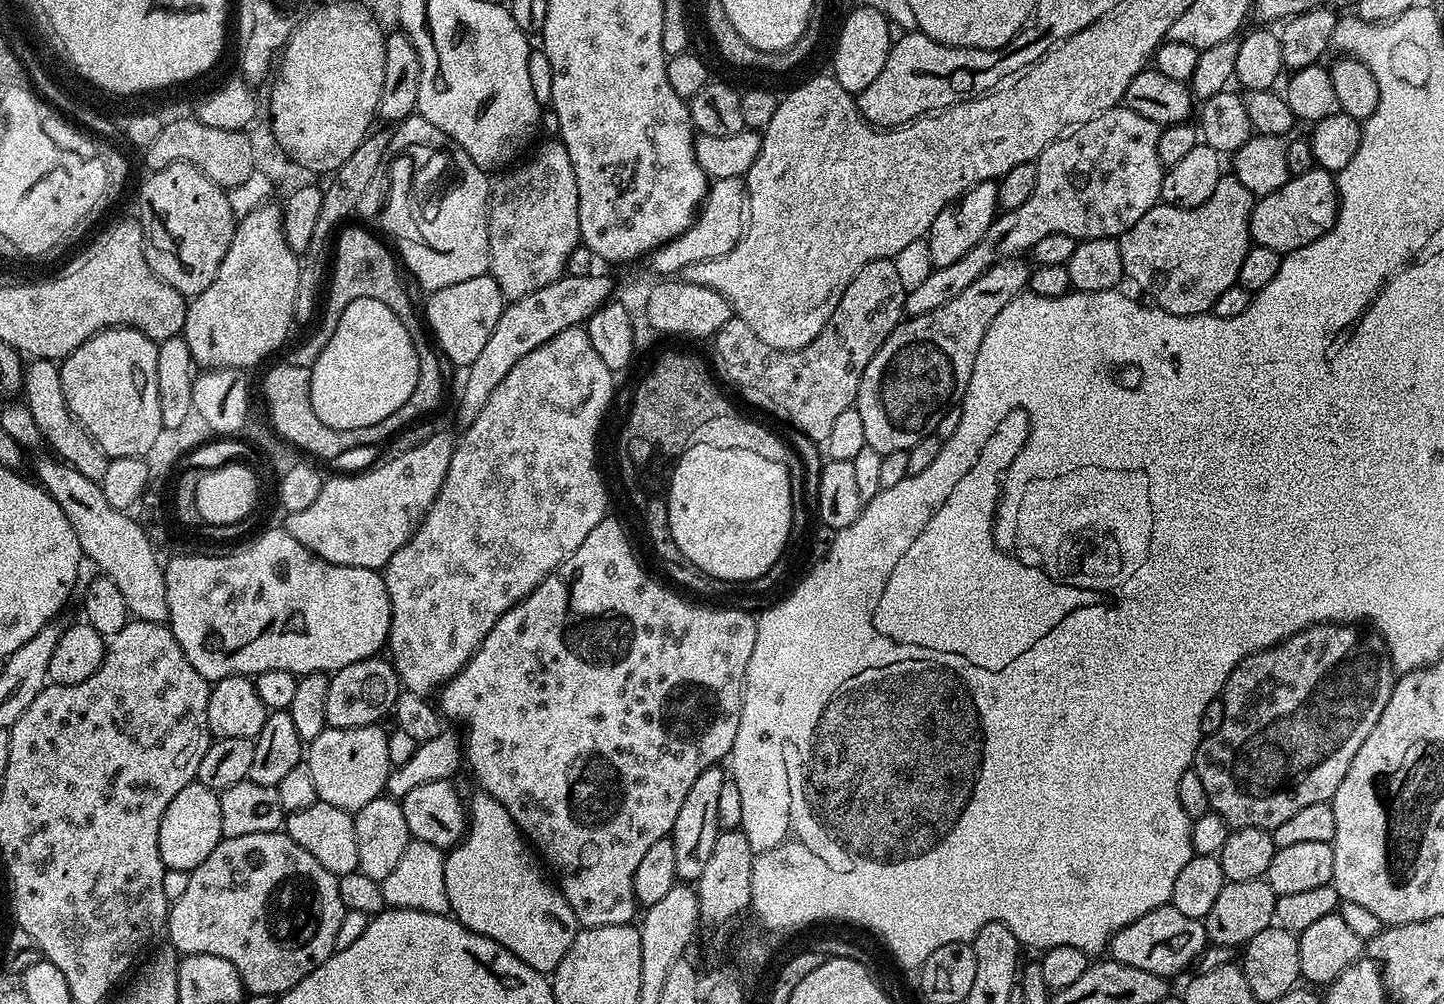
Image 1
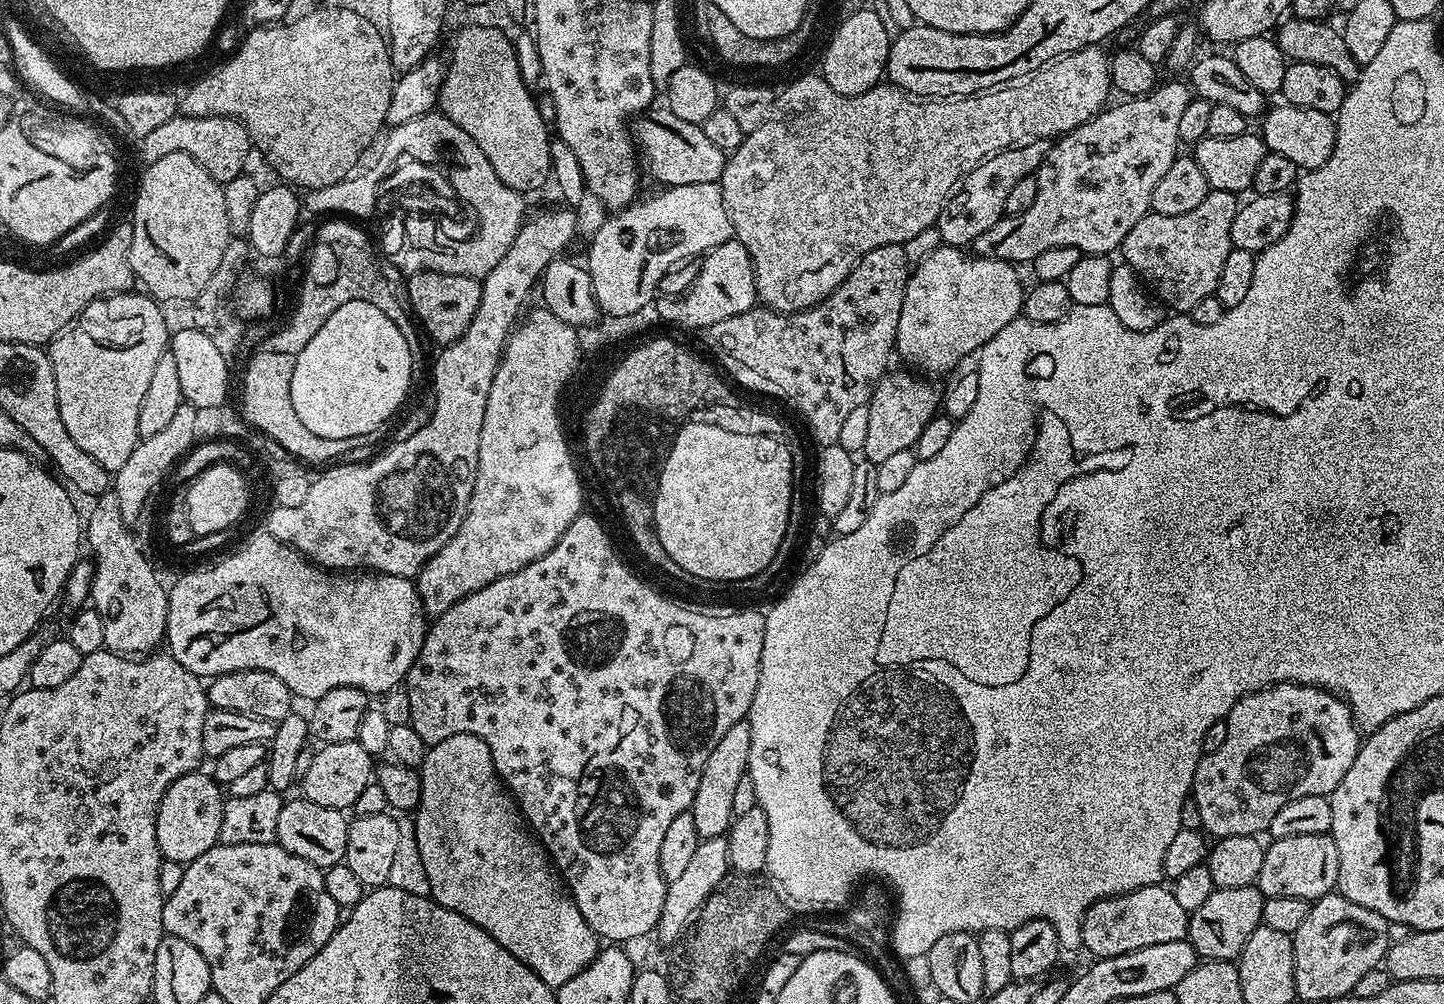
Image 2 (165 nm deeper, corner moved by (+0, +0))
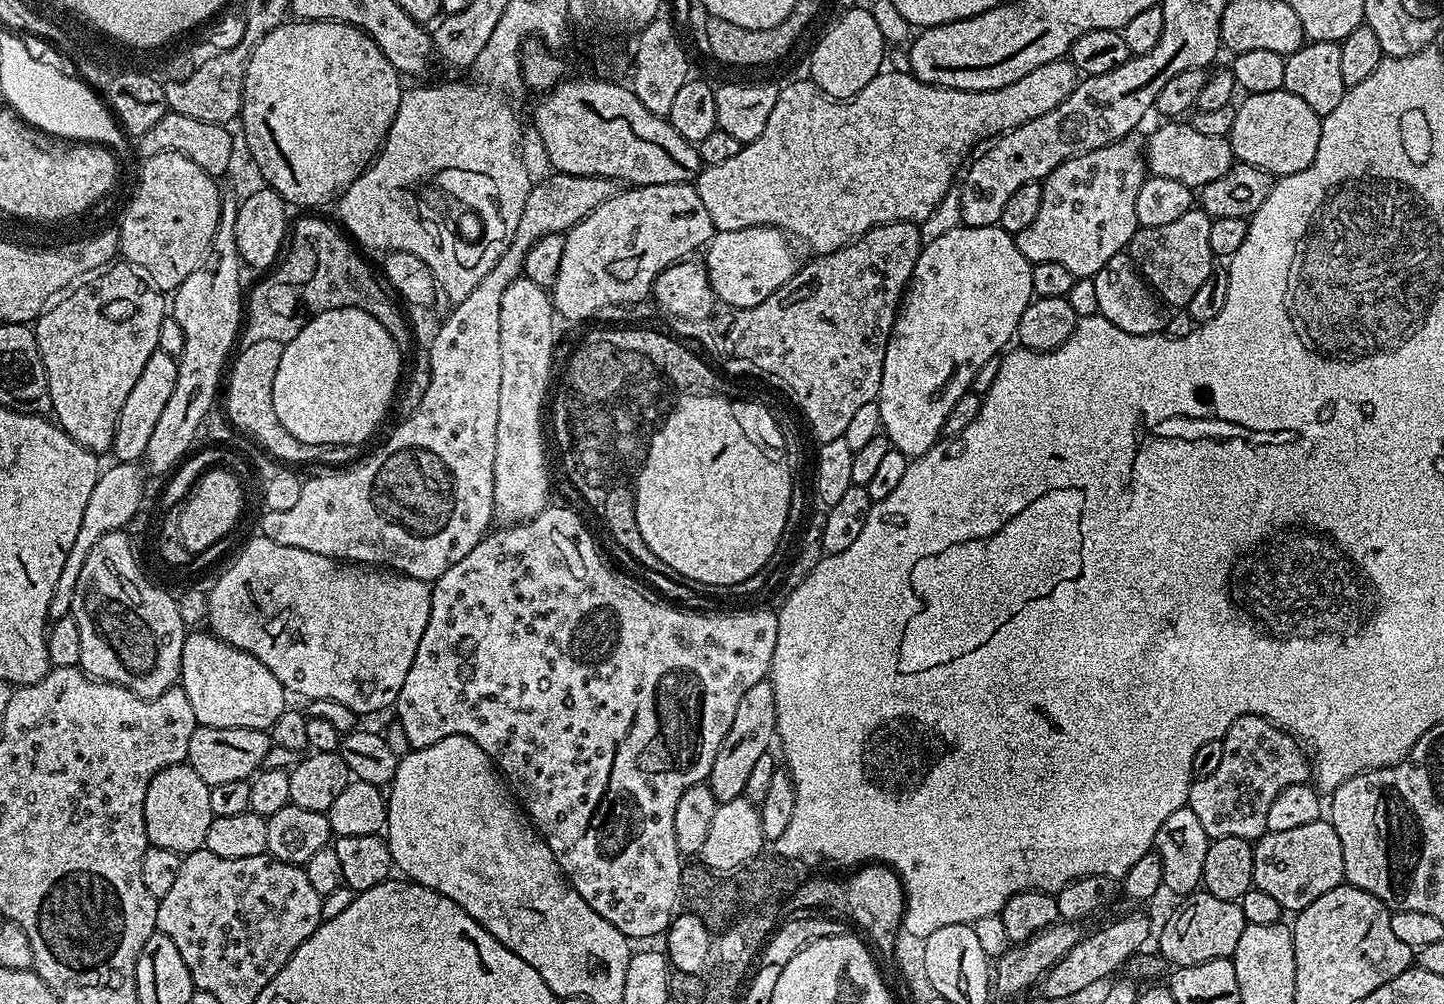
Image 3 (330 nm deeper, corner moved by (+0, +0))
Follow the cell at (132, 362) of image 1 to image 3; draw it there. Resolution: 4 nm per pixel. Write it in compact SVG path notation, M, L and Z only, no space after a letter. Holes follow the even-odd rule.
M127 262L113 263L99 274L93 275L87 282L77 283L64 298L65 300L61 304L53 303L47 310L41 311L34 324L38 350L42 354L42 362L46 366L46 378L50 386L50 402L52 403L54 420L70 438L74 438L74 442L78 442L86 450L97 454L107 453L114 442L116 423L118 422L118 414L122 410L122 402L126 402L126 397L130 395L130 390L134 390L134 382L138 382L142 370L146 370L146 362L150 362L150 354L158 351L159 331L166 317L166 300L137 269Z

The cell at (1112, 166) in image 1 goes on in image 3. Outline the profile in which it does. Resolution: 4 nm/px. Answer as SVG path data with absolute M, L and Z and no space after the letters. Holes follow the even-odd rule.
M1135 135L1125 136L1101 148L1090 150L1081 156L1071 156L1062 161L1049 176L1042 181L1042 207L1038 210L1034 222L1026 230L1015 233L1018 250L1033 264L1038 262L1062 262L1070 274L1077 278L1091 278L1114 258L1114 254L1125 251L1132 236L1140 227L1138 214L1134 206L1138 199L1138 190L1146 179L1146 144L1143 139L1136 140Z

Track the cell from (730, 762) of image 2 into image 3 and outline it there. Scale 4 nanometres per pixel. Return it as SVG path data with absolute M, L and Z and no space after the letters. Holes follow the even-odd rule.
M771 679L752 681L746 694L742 694L739 699L738 710L730 722L730 730L726 730L722 746L718 746L718 754L714 754L714 766L710 766L706 781L716 801L722 804L744 795L746 781L754 762L758 762L762 754L770 751L773 747L772 740L774 744L776 736L776 707Z

